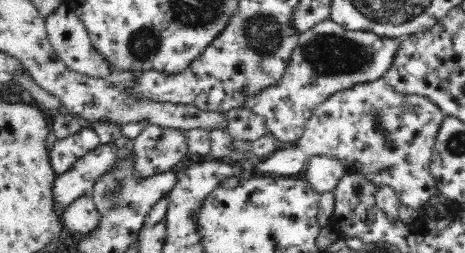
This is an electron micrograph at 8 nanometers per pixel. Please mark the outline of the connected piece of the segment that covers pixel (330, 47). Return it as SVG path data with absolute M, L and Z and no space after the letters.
M324 20L311 30L297 35L297 44L291 51L284 75L273 85L265 88L260 95L249 100L249 110L265 122L268 132L283 142L295 142L304 132L307 120L313 116L315 109L329 96L347 91L356 84L379 80L392 67L400 48L400 38L384 37L376 32L351 30L333 22Z

